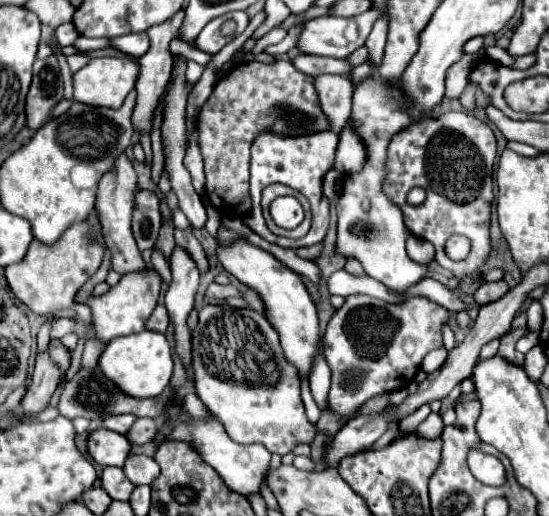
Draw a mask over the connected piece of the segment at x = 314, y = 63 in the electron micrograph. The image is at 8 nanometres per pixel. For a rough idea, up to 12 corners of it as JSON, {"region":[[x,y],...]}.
{"region":[[297,53],[291,63],[307,75],[351,75],[347,59]]}

